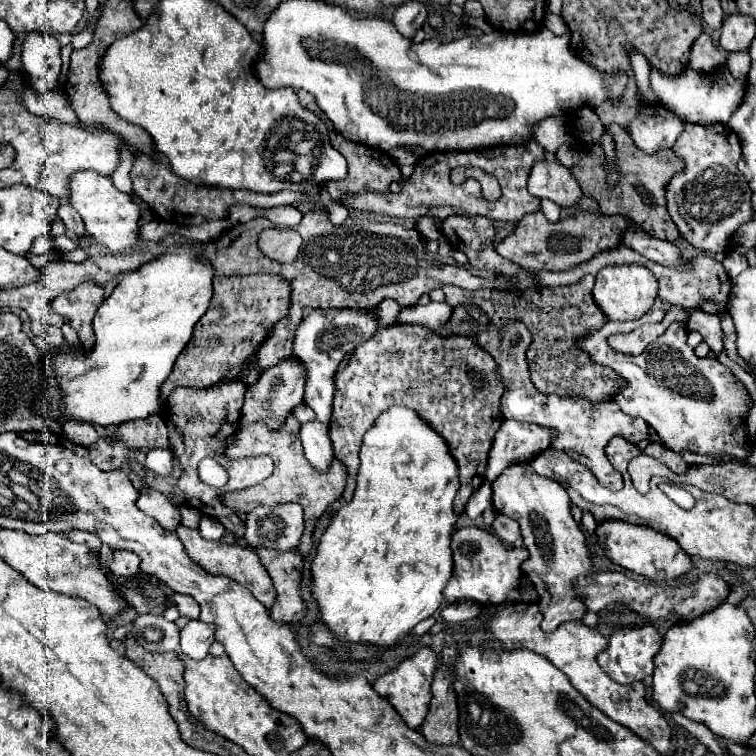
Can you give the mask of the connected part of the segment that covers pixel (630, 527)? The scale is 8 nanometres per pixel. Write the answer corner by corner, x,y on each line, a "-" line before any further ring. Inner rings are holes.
611,520
601,526
597,526
599,544
603,546
605,554
611,558
611,562
645,576
649,580
675,580
687,572
691,572
693,562
687,552
681,552
681,546
669,538
661,536
661,532
653,532
653,528
645,528
641,524
629,524
621,520

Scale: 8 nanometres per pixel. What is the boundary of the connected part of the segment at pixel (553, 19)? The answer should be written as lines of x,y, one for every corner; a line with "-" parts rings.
547,14
547,16
545,16
545,28
553,30
555,34
567,34
567,32
569,32
569,28
567,28
567,24
561,20
561,16
555,16
555,14

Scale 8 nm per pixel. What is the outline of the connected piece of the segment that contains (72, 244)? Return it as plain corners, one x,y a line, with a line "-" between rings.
57,236
53,240
53,248
59,252
71,252
75,248
83,248
83,240
71,240
67,236

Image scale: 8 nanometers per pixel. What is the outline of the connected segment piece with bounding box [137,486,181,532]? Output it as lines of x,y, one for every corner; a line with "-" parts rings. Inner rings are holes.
141,486
141,496
137,500
137,508
149,516
153,516
155,520
159,520
161,526
165,526
167,530
177,528
177,524
181,522
179,516
179,508
173,506
161,492
151,490
149,486

